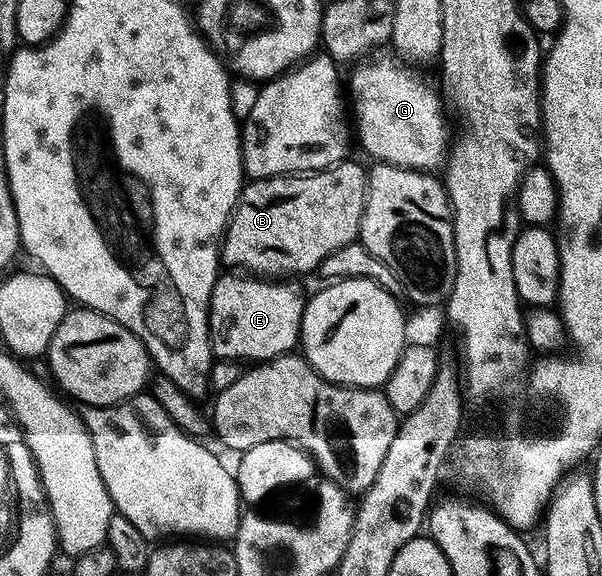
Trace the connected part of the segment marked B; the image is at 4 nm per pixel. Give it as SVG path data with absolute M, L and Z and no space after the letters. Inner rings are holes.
M343 161L325 171L273 175L270 179L250 179L242 188L238 204L220 243L220 259L230 269L245 269L258 277L294 277L297 271L311 271L336 249L355 242L360 217L366 204L368 171L358 163Z

